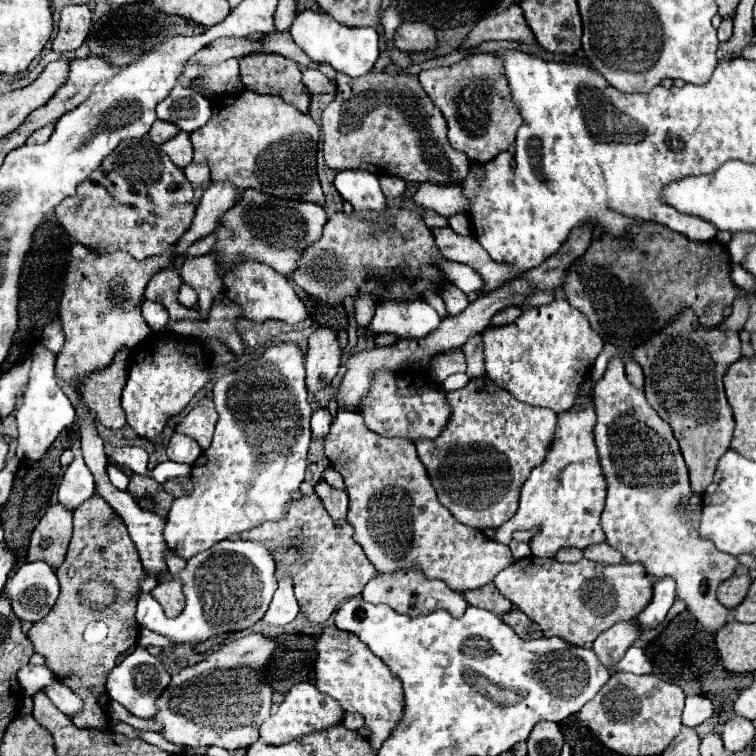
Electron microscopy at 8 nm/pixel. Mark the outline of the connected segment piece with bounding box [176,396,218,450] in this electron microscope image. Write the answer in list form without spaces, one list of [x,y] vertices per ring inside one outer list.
[[[204,396],[186,416],[180,418],[180,422],[176,424],[176,432],[194,438],[200,444],[200,448],[206,450],[212,442],[216,422],[218,422],[218,414],[214,410],[214,402],[212,398]]]

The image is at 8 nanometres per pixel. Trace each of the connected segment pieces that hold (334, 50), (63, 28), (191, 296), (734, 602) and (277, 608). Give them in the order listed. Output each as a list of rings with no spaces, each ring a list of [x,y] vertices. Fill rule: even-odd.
[[[302,12],[290,26],[290,36],[298,48],[316,64],[330,64],[336,72],[346,76],[362,76],[373,69],[380,54],[379,35],[374,28],[348,28],[334,22],[324,12]]]
[[[66,6],[60,12],[58,34],[52,40],[52,50],[58,54],[68,54],[78,50],[90,30],[90,10],[88,6]]]
[[[182,284],[180,286],[180,294],[178,294],[178,302],[182,306],[186,306],[186,308],[194,308],[194,304],[196,304],[196,292],[194,292],[194,288],[190,288],[188,284]]]
[[[734,574],[734,576],[730,576],[726,582],[722,582],[718,586],[718,592],[716,592],[718,602],[722,602],[722,606],[726,606],[730,610],[736,608],[742,602],[742,598],[744,598],[750,580],[752,578],[746,576],[746,574]]]
[[[284,576],[278,580],[278,590],[270,602],[268,612],[264,614],[264,622],[272,626],[284,626],[296,618],[298,610],[298,602],[292,592],[292,580]]]

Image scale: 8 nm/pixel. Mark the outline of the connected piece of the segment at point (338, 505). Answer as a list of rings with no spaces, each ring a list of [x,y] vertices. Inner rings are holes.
[[[320,482],[316,488],[316,494],[320,496],[326,512],[332,516],[336,526],[340,526],[346,520],[346,510],[348,510],[348,494],[340,490],[332,490],[326,482]]]

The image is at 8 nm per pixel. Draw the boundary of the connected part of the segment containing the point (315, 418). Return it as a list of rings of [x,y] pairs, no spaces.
[[[316,410],[312,414],[312,420],[310,420],[310,428],[312,428],[312,438],[326,438],[328,430],[330,430],[330,412],[328,410]]]

